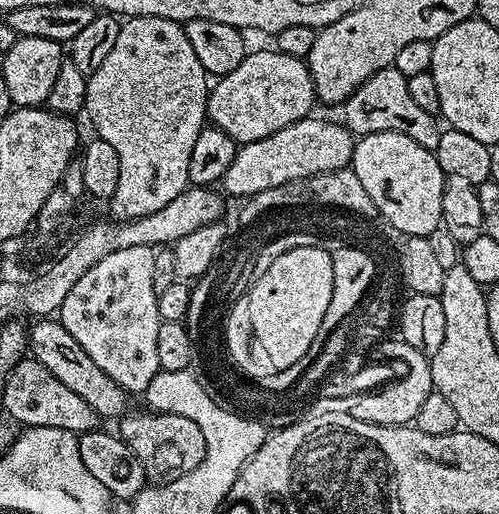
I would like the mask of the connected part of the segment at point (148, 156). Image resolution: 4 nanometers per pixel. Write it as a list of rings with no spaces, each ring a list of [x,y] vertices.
[[[159,16],[125,18],[119,28],[119,37],[111,47],[111,53],[103,59],[103,65],[88,75],[84,113],[89,114],[93,134],[107,140],[119,156],[119,184],[107,199],[107,206],[114,219],[130,222],[159,208],[171,204],[190,185],[187,167],[195,140],[207,125],[207,100],[211,89],[210,75],[205,73],[191,40],[187,40],[184,25]]]

